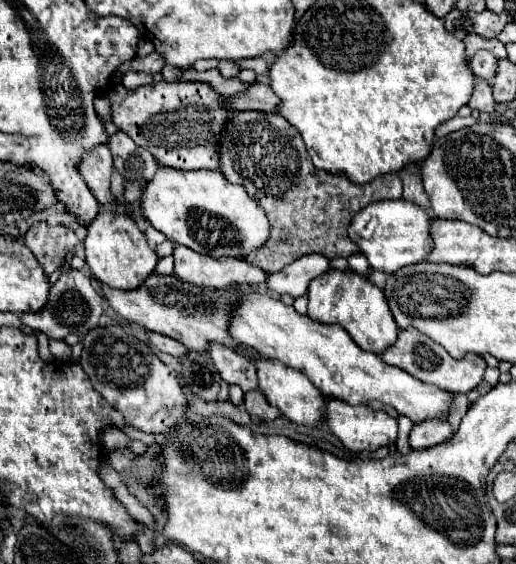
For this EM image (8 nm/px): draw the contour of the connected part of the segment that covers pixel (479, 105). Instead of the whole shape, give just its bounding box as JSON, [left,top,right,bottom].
[470,79,496,115]

